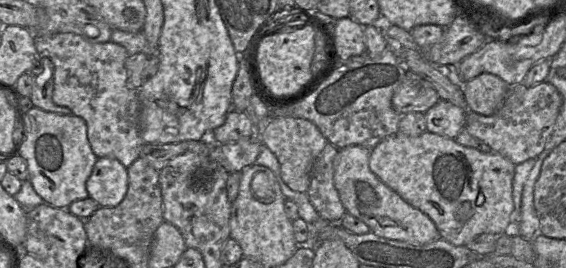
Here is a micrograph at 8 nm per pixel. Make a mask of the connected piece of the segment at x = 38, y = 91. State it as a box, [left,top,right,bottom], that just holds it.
[27,60,72,115]

